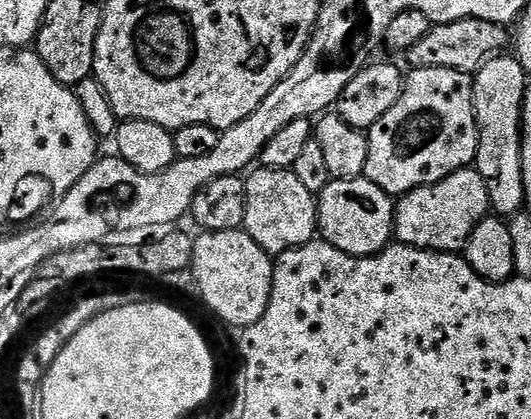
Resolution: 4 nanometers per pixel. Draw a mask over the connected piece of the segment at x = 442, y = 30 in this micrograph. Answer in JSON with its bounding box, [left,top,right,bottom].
[406,18,510,75]

